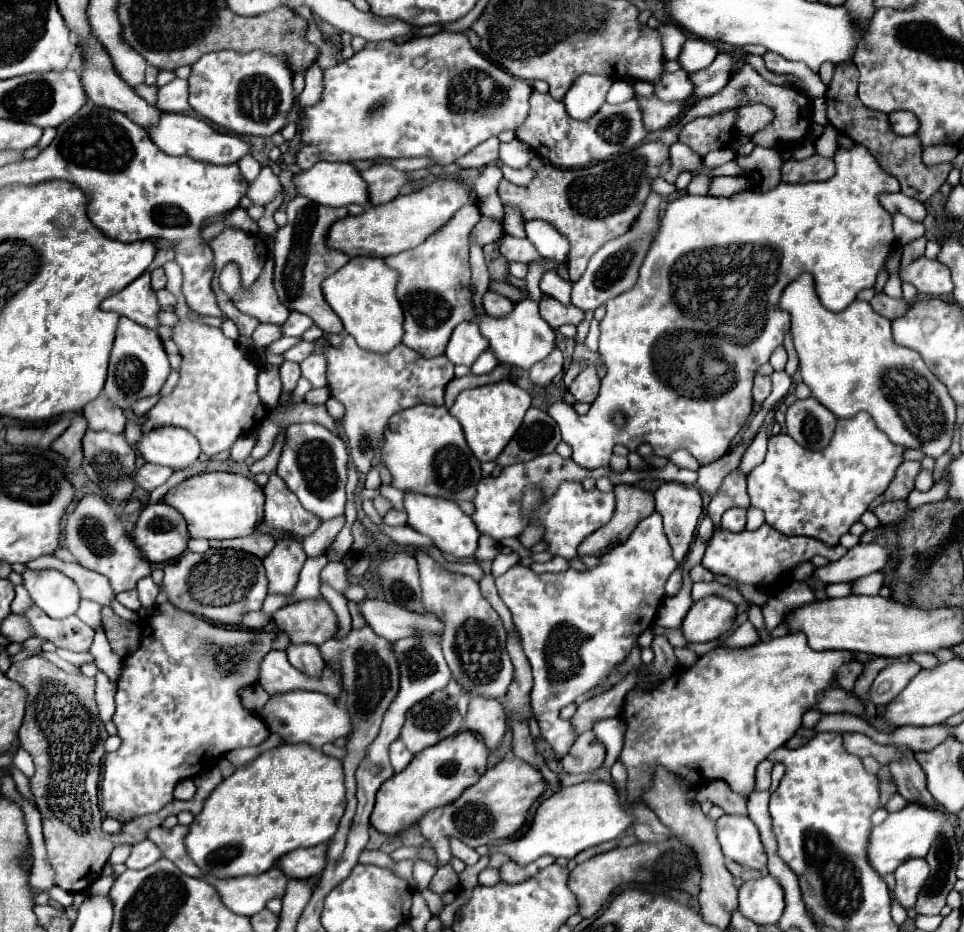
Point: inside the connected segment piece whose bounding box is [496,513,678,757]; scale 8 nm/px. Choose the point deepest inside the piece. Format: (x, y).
(575, 627)

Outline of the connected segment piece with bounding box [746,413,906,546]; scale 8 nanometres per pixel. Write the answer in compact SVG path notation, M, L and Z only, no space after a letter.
M870 413L838 419L830 445L822 451L800 447L790 435L772 435L762 465L747 475L752 507L766 513L766 523L786 536L807 536L837 545L841 536L860 521L868 505L886 491L894 471L904 461L906 447L890 443L874 425Z

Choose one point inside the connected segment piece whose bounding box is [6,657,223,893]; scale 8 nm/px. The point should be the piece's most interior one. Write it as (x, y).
(62, 730)

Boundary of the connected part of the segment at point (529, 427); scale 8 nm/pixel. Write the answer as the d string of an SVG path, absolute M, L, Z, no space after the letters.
M530 407L518 433L506 445L506 449L502 451L496 463L506 467L506 465L530 461L538 455L554 453L560 441L562 437L558 435L558 423L554 423L554 419L550 419L546 411L538 407Z

